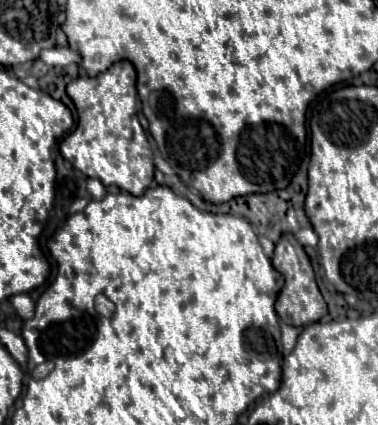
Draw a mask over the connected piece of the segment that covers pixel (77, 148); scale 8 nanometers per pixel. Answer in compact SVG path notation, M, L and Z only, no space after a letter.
M129 60L115 62L109 70L105 70L103 74L99 74L95 78L81 76L81 78L73 80L67 86L67 96L73 100L79 120L77 120L77 128L62 139L59 148L63 158L69 160L85 176L97 178L105 186L117 186L121 190L127 190L129 194L143 194L153 182L155 166L153 166L153 152L151 152L149 140L147 140L145 130L143 130L143 126L139 124L139 118L137 118L135 80L137 80L135 68Z

